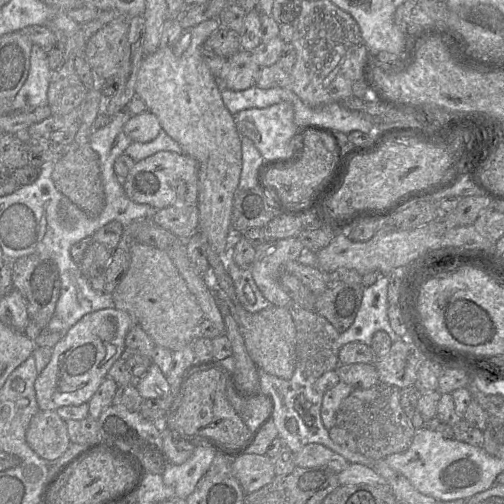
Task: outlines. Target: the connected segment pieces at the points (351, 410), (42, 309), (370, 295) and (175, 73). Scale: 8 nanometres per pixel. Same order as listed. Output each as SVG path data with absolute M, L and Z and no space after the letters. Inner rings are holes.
M378 383L371 388L354 389L342 401L336 414L336 426L352 435L361 454L378 460L410 447L416 429L400 404L400 391L397 386Z
M31 254L10 262L13 287L24 297L30 321L46 329L60 296L57 265L47 254Z
M388 277L379 279L368 287L364 287L363 298L353 324L339 334L338 342L341 348L347 343L360 341L370 346L375 332L383 330L388 333L394 343L401 338L390 325L387 310Z
M212 18L206 20L199 25L182 30L177 40L166 47L158 48L156 52L145 56L141 62L137 82L136 82L136 96L143 100L146 104L149 112L153 113L159 120L162 130L165 131L172 139L174 139L182 148L184 154L194 158L199 164L199 192L198 192L198 209L199 209L199 229L198 231L204 237L205 250L206 244L220 257L225 260L225 267L227 266L227 257L230 255L231 244L231 221L232 221L232 206L235 194L238 190L238 183L240 180L241 168L242 168L242 152L241 152L241 135L237 130L234 115L232 115L226 106L224 105L221 97L221 86L218 79L211 73L210 69L204 62L201 51L204 48L204 42L220 27L219 20Z

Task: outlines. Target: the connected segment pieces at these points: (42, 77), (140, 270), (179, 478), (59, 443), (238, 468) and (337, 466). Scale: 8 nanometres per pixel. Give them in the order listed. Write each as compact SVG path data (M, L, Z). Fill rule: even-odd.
M33 45L26 81L12 100L11 110L48 105L48 88L53 71L49 68L46 50Z
M134 242L130 247L129 268L112 297L114 307L128 312L156 346L177 351L198 337L203 312L165 250Z
M195 447L192 456L183 464L169 464L162 474L163 482L174 489L175 495L187 499L195 490L197 483L210 468L216 453L209 447Z
M39 410L27 428L26 441L41 458L56 460L70 445L66 421L54 410Z
M247 454L232 459L232 471L245 494L255 492L275 478L274 461L266 454Z
M311 443L295 454L295 465L303 468L328 467L336 473L345 470L349 463L343 456L321 444Z

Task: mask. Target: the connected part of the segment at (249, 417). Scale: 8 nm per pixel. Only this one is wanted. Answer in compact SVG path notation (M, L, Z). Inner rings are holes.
M229 385L226 386L226 396L251 432L267 418L273 403L268 396L261 392L250 399L242 399L234 394Z

